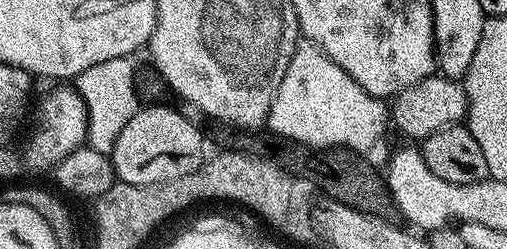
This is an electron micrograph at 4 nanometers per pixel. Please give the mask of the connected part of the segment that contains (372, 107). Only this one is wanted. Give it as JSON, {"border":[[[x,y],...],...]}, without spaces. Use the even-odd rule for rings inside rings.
{"border":[[[310,44],[296,46],[289,60],[289,68],[285,68],[285,80],[281,80],[281,88],[277,88],[277,96],[267,113],[266,125],[270,133],[293,142],[304,142],[307,146],[342,146],[344,150],[364,152],[371,150],[379,142],[383,129],[389,126],[389,106],[382,98],[375,98],[345,68],[341,68],[324,50]]]}

